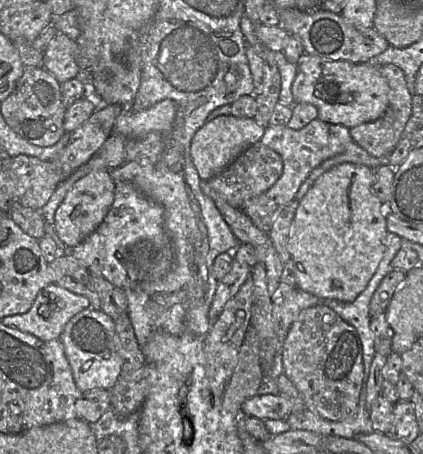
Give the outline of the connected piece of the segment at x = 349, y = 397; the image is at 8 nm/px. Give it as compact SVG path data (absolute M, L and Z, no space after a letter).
M315 305L298 314L283 342L282 363L309 411L337 422L356 414L364 378L362 342L357 330L331 308Z

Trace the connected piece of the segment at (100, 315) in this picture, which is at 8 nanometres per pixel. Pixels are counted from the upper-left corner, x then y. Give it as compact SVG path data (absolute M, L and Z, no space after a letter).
M84 309L68 321L60 339L79 390L85 393L114 387L122 371L122 359L116 350L115 323L111 317L101 309Z

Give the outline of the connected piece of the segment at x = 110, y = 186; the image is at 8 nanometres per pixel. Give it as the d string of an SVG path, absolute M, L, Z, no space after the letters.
M94 170L77 180L56 210L54 228L59 239L72 248L93 233L104 220L115 197L115 181L110 172Z

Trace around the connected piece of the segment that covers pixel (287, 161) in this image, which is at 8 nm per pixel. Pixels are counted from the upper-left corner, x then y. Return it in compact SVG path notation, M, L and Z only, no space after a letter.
M316 118L299 130L291 129L288 126L269 125L265 128L260 142L281 156L282 173L266 192L246 200L241 206L241 210L260 230L268 234L276 211L295 200L297 191L311 171L325 160L344 153L353 140L349 128Z

